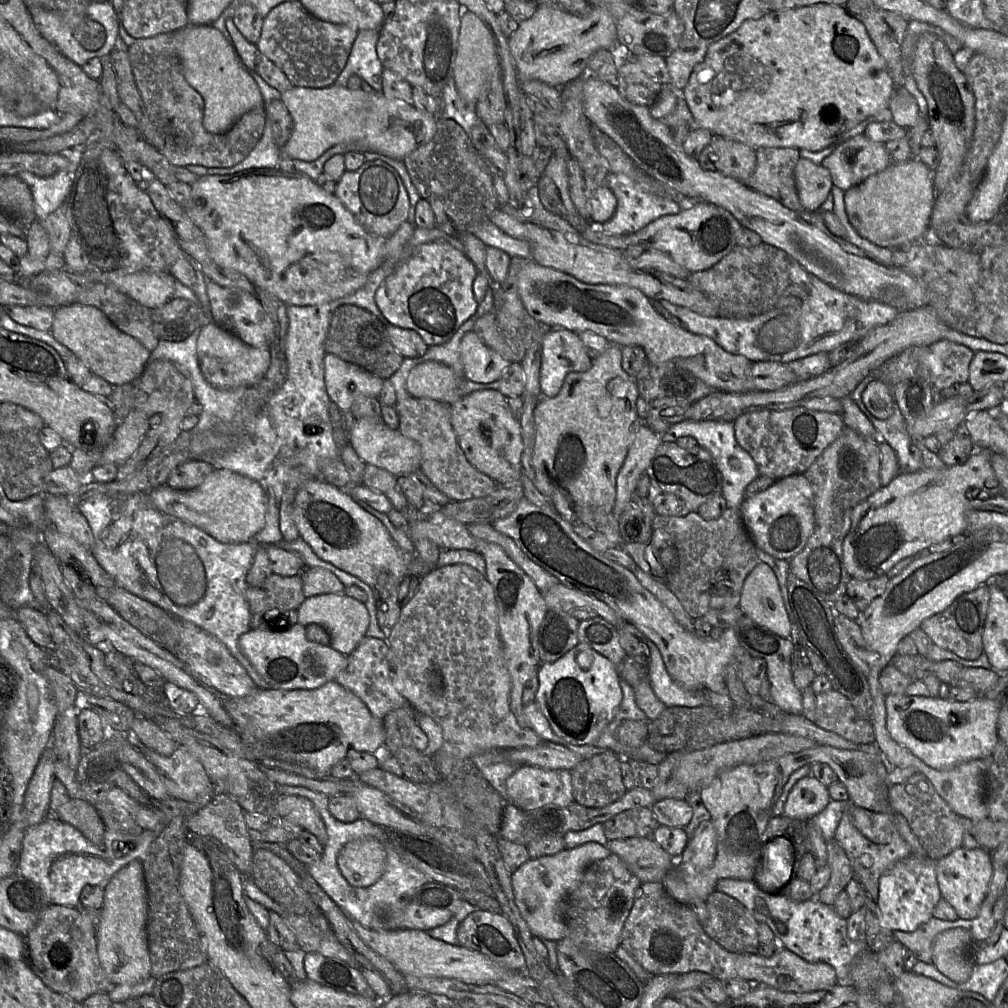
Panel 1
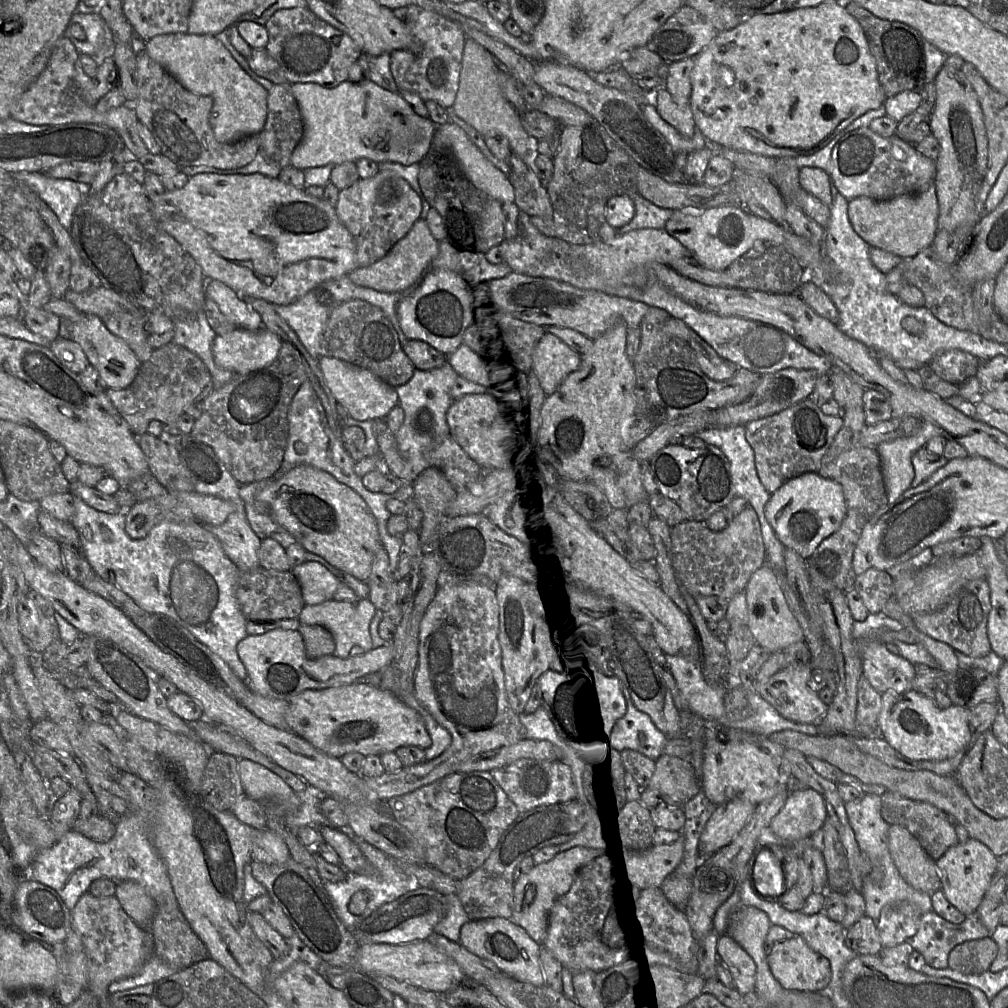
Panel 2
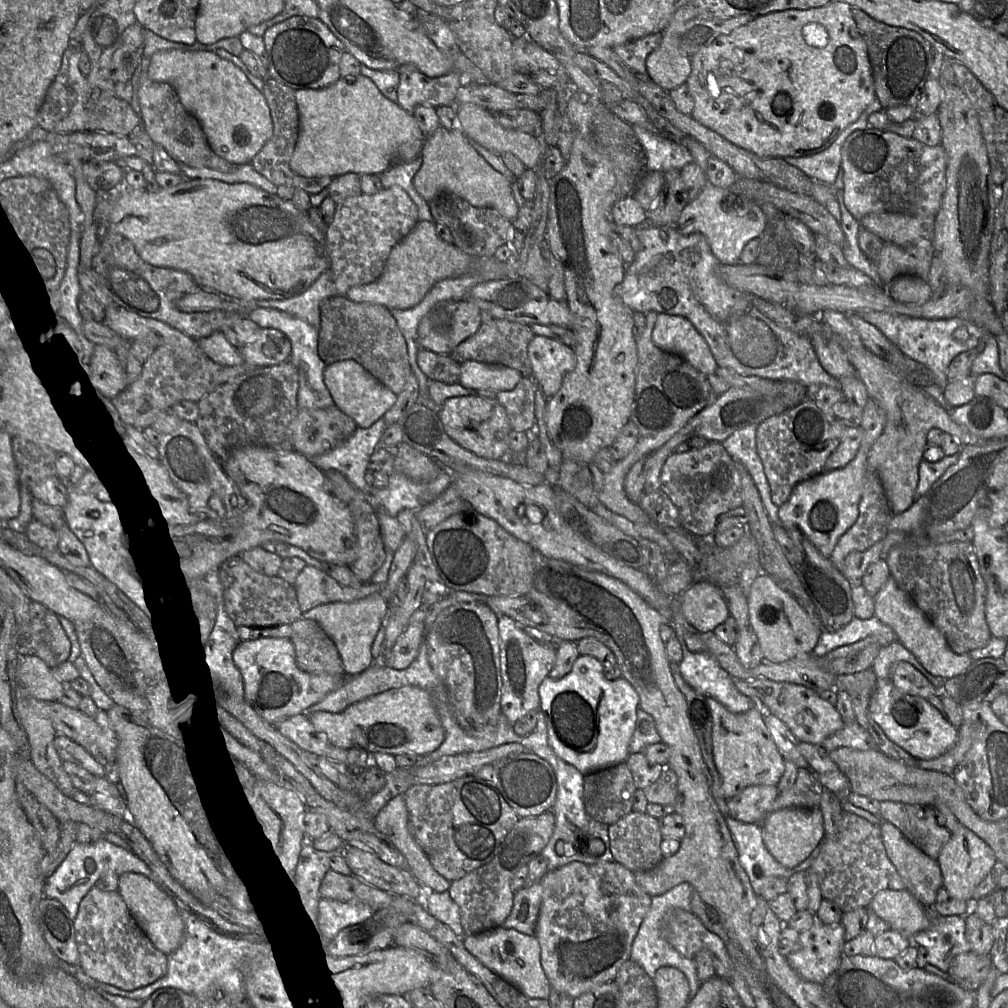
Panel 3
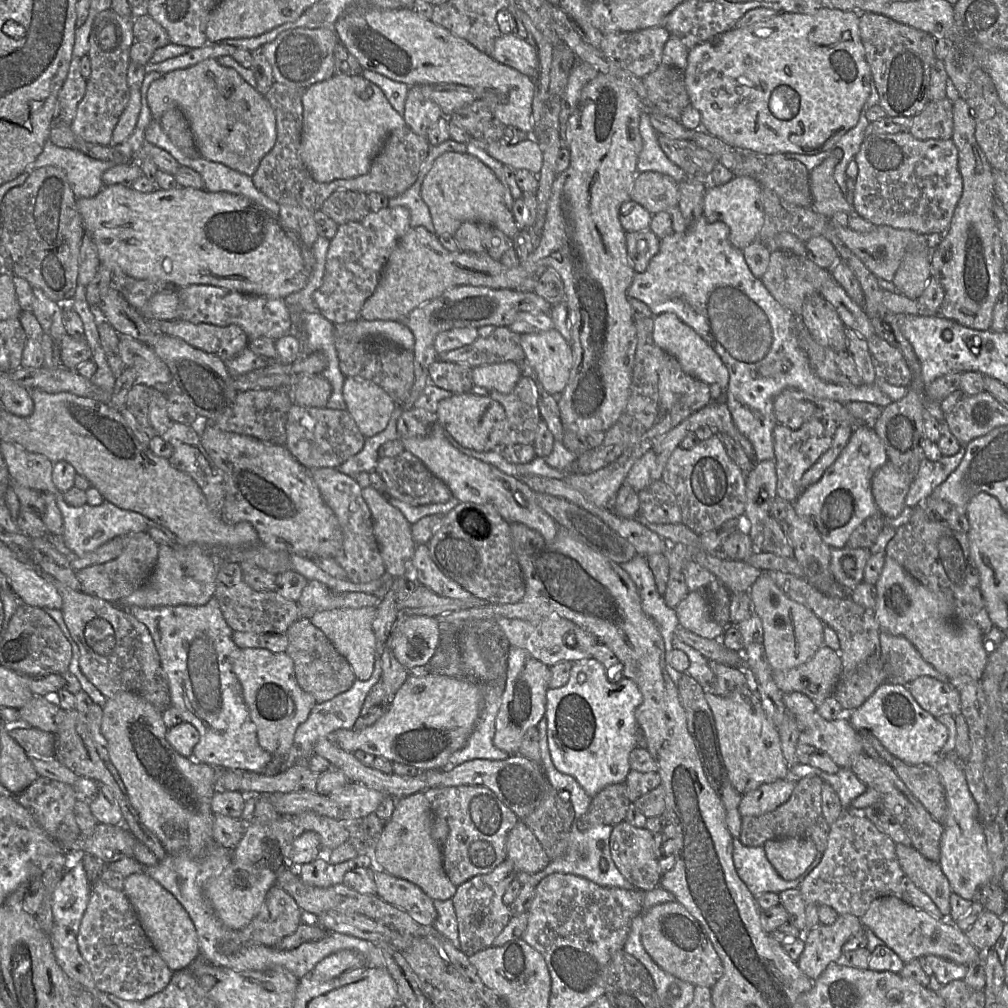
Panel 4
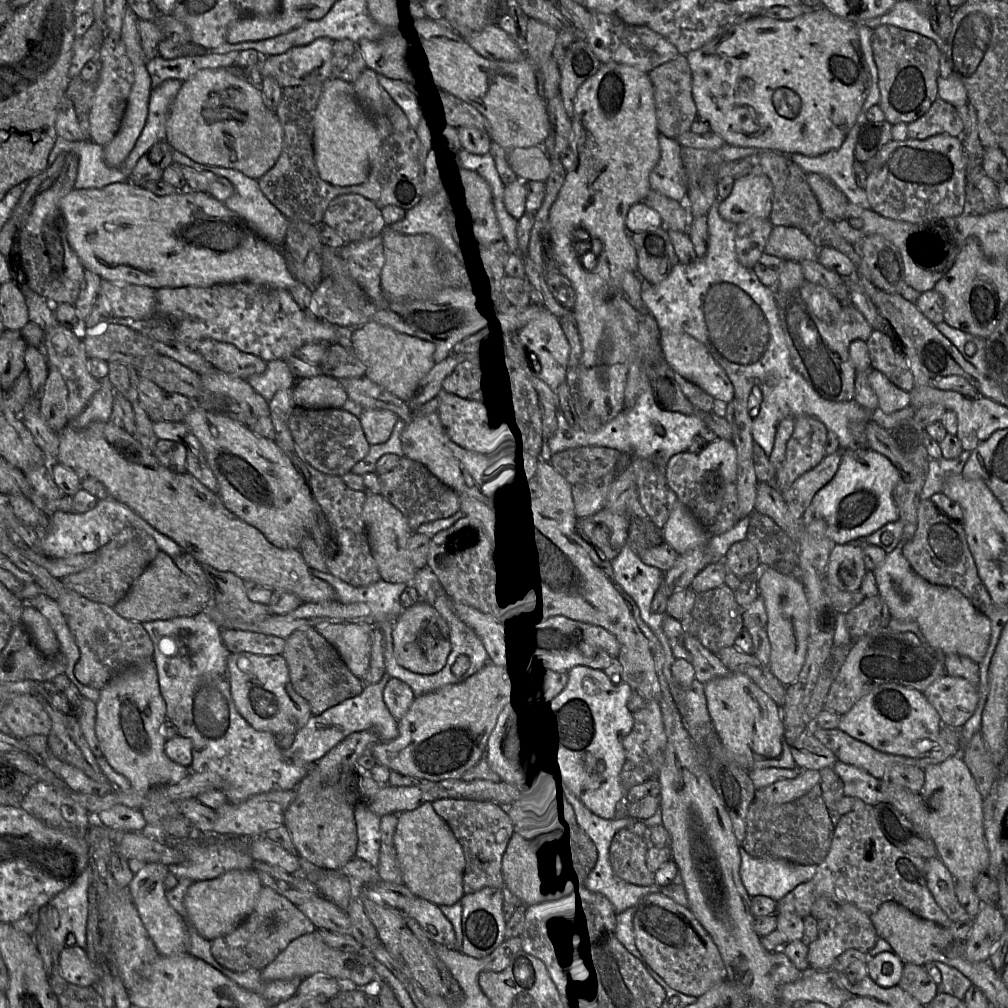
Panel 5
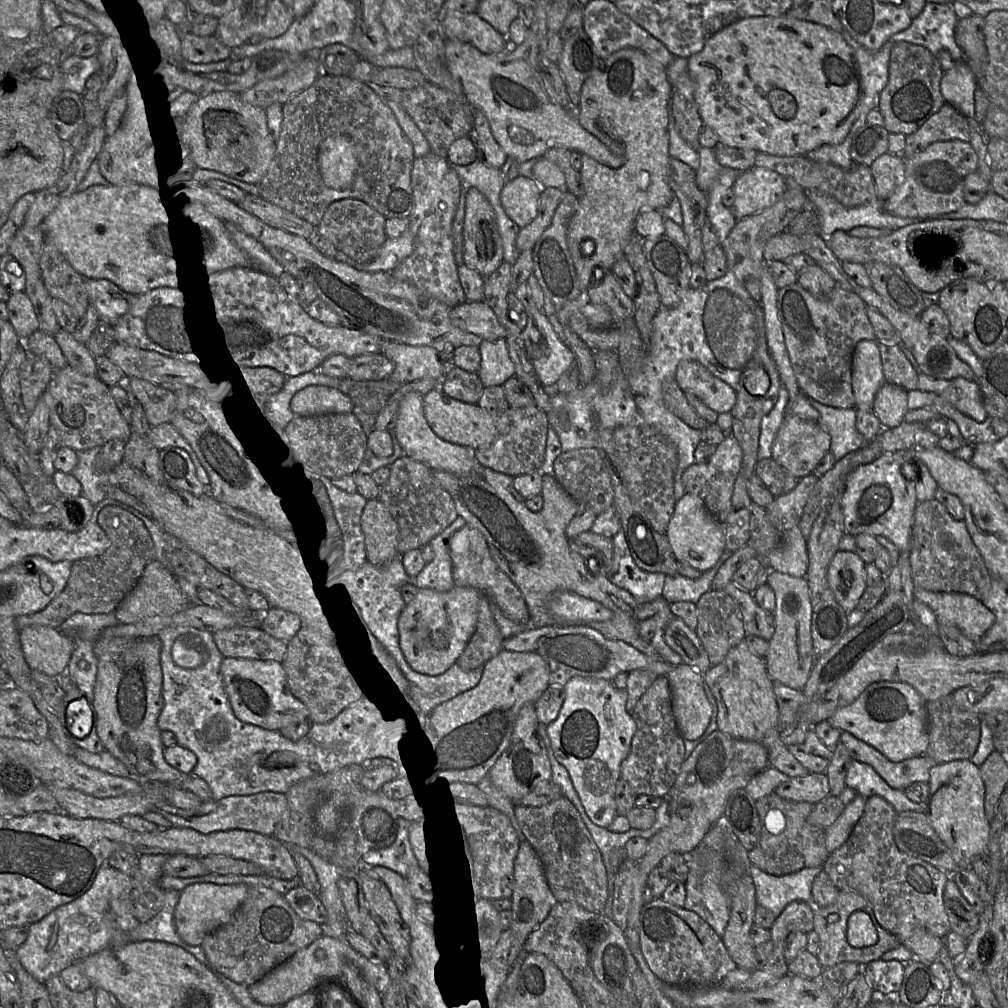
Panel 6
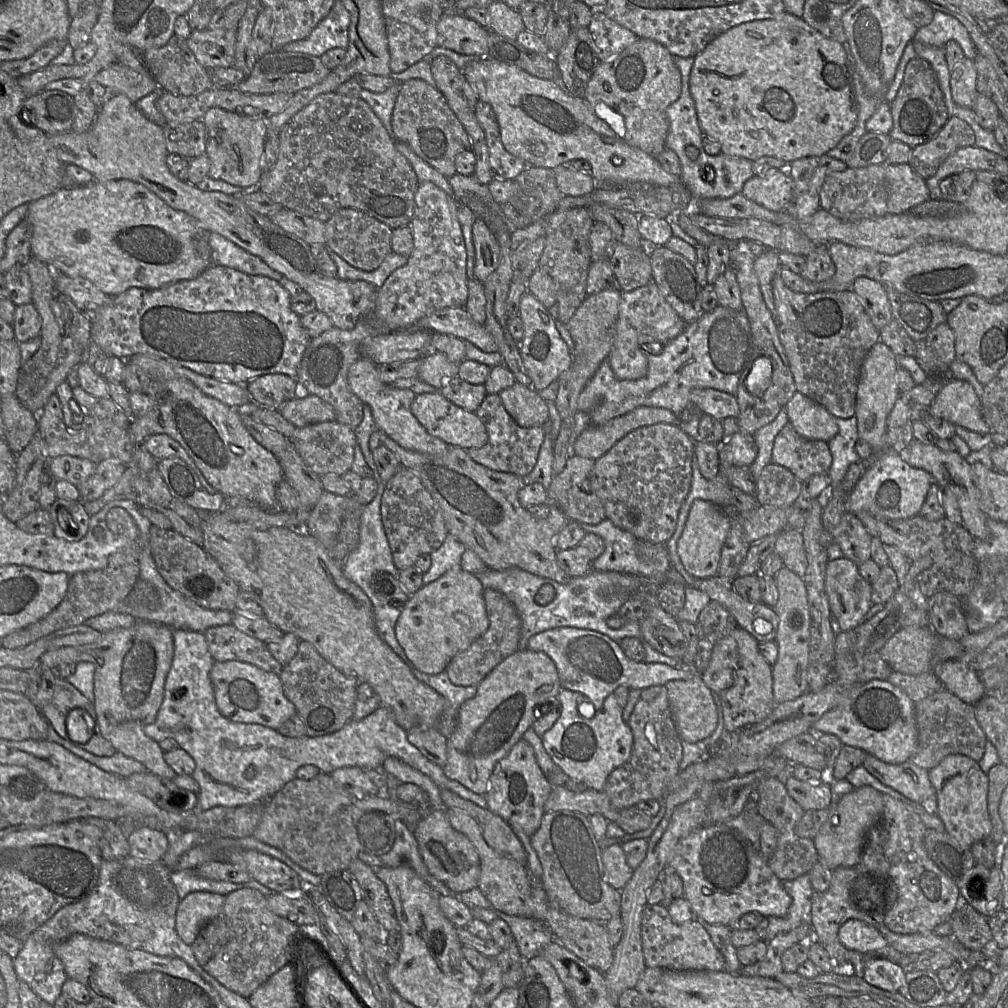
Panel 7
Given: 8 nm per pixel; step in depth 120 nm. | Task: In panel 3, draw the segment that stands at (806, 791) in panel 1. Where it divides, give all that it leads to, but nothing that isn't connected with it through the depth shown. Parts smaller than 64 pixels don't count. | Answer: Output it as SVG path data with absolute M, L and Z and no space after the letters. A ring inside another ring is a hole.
M820 807L785 808L770 812L762 820L761 828L767 850L782 866L789 869L803 862L825 838L823 814Z

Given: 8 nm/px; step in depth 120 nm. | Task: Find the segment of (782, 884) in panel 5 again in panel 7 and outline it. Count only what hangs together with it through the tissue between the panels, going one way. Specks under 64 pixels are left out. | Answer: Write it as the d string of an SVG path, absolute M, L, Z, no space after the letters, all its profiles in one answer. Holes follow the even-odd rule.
M809 873L793 880L783 881L783 887L791 896L792 903L785 917L767 917L769 926L766 942L775 938L779 933L794 930L802 921L812 922L812 903L816 892L813 890Z

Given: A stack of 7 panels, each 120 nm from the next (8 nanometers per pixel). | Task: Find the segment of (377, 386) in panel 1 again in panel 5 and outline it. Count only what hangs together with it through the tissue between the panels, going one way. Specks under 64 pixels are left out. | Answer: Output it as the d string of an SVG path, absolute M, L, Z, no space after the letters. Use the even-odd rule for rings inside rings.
M363 409L359 421L369 445L386 442L398 416L386 409Z

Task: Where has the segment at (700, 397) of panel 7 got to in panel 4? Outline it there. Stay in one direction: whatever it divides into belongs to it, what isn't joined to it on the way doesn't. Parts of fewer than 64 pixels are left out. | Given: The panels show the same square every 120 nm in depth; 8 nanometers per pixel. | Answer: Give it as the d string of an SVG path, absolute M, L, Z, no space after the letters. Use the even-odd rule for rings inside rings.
M662 313L654 318L653 339L665 352L675 357L682 369L709 385L718 384L725 391L729 385L729 373L720 357L712 347L673 313Z

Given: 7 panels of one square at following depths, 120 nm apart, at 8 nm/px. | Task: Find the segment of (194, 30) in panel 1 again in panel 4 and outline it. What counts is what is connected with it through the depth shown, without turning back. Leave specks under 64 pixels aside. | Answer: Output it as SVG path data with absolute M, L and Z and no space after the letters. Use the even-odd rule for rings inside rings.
M206 59L194 66L163 74L150 84L147 101L153 120L158 123L167 110L178 108L182 111L189 123L200 157L221 163L251 177L277 140L275 113L266 97L247 83L233 68L222 66L217 59Z

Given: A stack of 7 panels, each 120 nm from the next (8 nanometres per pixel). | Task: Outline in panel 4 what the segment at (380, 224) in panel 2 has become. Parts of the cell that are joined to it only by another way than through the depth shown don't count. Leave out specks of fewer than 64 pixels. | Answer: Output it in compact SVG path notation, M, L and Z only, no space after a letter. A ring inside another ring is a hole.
M403 206L371 211L361 221L339 225L330 241L322 284L312 296L316 311L333 324L360 319L361 309L375 292L392 250L411 228L410 212Z

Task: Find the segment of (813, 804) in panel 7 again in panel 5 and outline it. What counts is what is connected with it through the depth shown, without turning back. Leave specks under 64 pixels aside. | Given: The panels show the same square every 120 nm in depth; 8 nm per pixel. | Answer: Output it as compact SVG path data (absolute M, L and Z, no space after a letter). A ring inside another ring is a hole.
M804 770L793 779L779 780L765 788L756 790L755 800L767 805L780 805L794 801L812 788L820 785L821 770Z

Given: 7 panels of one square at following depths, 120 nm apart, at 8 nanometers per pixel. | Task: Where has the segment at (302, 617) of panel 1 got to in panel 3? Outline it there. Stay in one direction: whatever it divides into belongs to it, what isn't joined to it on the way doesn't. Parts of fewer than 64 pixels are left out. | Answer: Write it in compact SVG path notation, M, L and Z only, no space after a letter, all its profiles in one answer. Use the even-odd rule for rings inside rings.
M379 593L370 594L352 602L320 604L303 614L303 618L316 621L338 648L345 674L359 675L368 669L374 658L371 653L373 641L383 620L387 621L388 602Z

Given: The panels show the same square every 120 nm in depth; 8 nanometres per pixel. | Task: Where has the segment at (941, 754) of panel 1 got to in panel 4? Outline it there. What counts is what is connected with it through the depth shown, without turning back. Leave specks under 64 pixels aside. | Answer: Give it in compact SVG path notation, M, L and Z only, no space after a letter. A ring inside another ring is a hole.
M888 682L881 684L859 708L847 713L846 717L855 730L871 731L893 756L908 764L934 765L942 758L941 749L947 742L948 729L937 717L919 705L905 685Z

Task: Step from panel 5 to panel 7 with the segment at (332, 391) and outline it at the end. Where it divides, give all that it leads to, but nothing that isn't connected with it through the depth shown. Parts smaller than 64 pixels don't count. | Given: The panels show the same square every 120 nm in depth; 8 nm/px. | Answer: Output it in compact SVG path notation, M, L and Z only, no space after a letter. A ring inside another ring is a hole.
M304 392L297 393L297 397L285 402L278 411L284 419L295 427L334 421L333 407L321 398Z

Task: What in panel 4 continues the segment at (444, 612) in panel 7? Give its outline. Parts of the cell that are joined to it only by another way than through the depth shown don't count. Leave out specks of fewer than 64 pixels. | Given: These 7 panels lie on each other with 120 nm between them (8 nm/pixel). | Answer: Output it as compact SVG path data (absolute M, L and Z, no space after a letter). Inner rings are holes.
M399 615L391 633L391 648L410 671L427 665L440 644L442 626L436 617Z

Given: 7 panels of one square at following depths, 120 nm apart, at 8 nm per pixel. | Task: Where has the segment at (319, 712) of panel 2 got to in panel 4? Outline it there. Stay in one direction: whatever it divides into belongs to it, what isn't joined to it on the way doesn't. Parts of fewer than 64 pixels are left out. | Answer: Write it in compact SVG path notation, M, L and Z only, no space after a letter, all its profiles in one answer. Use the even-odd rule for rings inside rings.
M439 673L410 674L373 725L360 730L337 729L328 739L352 754L363 750L391 762L413 765L422 772L441 770L448 766L452 754L467 742L482 703L483 687L471 680Z

